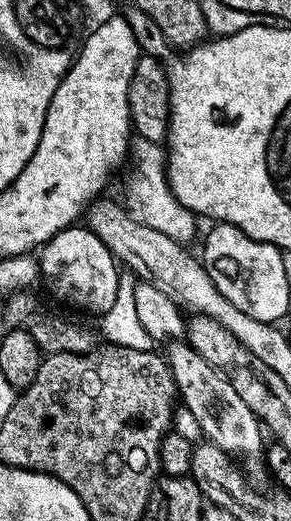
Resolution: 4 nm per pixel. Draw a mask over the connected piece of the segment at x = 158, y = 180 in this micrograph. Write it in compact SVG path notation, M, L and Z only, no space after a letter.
M134 135L129 141L128 159L133 160L133 172L137 175L137 193L133 201L127 204L127 211L134 216L140 224L151 226L151 230L159 230L159 234L167 234L175 242L183 245L190 243L189 239L197 232L198 217L184 208L175 198L175 194L169 185L169 174L167 171L167 152L161 144L147 142L147 138Z

